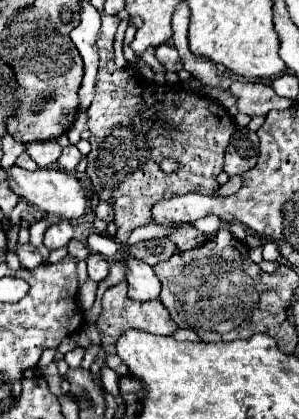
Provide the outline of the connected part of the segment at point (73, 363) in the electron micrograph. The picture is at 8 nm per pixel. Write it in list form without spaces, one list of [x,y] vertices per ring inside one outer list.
[[[77,347],[65,354],[64,360],[70,368],[78,368],[80,367],[80,363],[84,357],[84,353],[85,350],[83,348]]]

